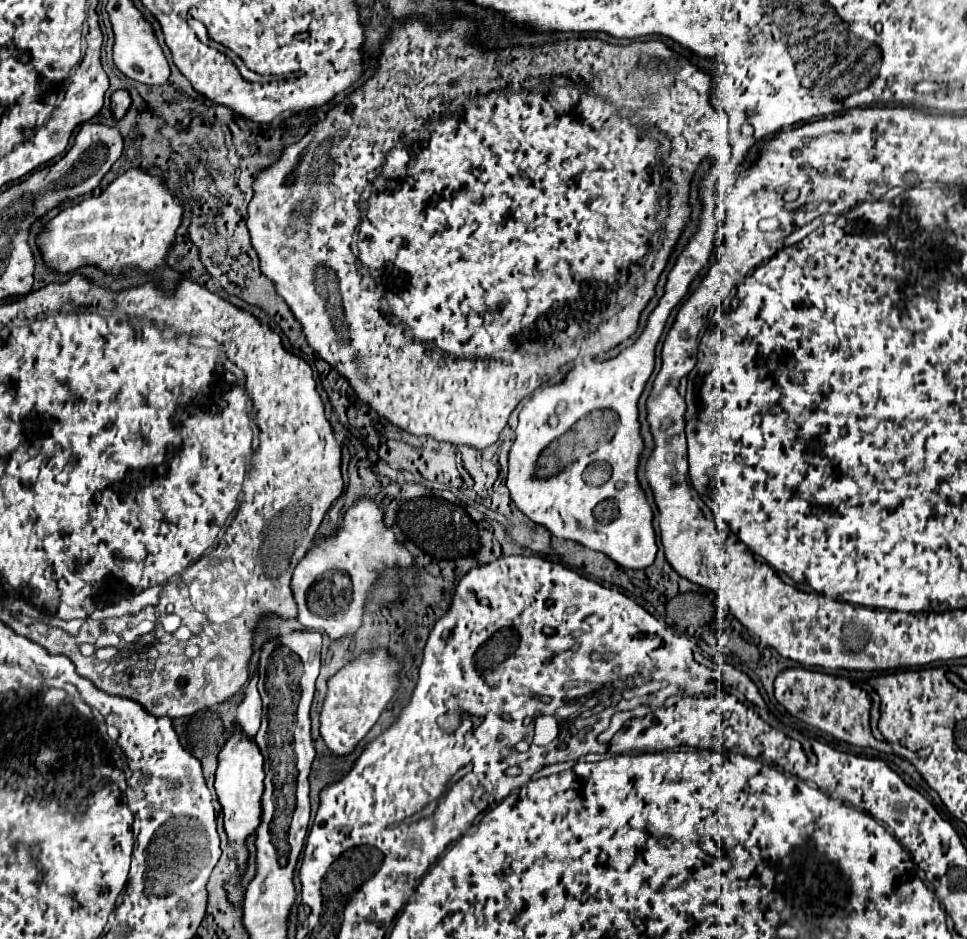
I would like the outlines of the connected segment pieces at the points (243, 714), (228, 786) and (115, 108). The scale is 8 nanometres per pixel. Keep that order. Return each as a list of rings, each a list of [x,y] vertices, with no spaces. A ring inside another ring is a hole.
[[[254,671],[244,689],[244,699],[240,701],[236,709],[236,721],[248,737],[256,735],[260,727],[260,717],[262,717],[262,703],[260,703],[260,695],[256,689],[256,681],[258,681],[258,673]]]
[[[234,725],[230,737],[226,739],[220,755],[218,755],[218,769],[216,769],[216,781],[214,781],[214,789],[218,795],[218,801],[222,805],[222,813],[224,813],[224,829],[228,833],[230,839],[230,847],[234,849],[234,863],[238,867],[238,873],[244,871],[246,859],[248,859],[248,851],[244,847],[244,841],[250,833],[256,831],[258,823],[260,823],[260,797],[264,791],[264,771],[262,771],[262,755],[260,749],[256,745],[256,741],[246,741],[246,737],[242,737],[242,733],[238,733],[238,725]]]
[[[118,89],[118,91],[114,91],[112,93],[112,113],[114,113],[114,117],[116,119],[120,119],[124,113],[126,113],[126,109],[128,109],[128,105],[130,105],[130,95],[128,95],[128,91],[124,91],[124,89]]]

